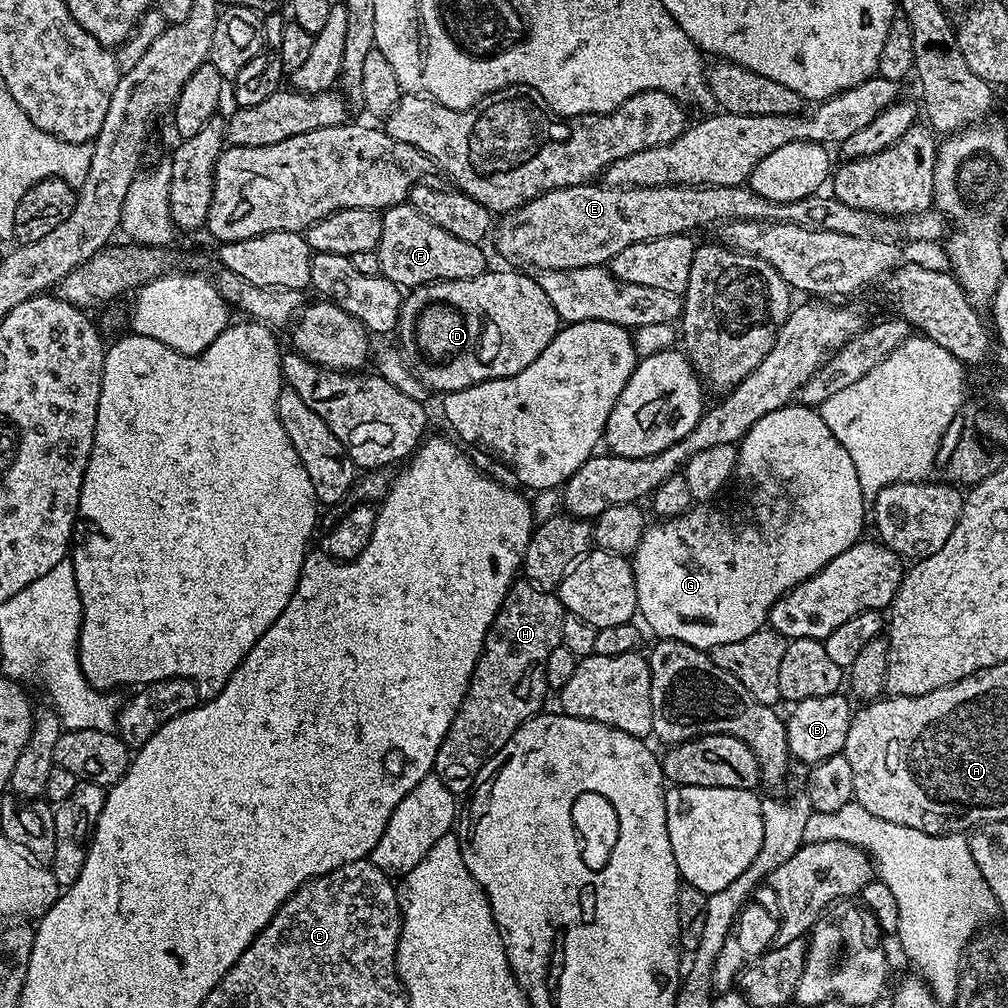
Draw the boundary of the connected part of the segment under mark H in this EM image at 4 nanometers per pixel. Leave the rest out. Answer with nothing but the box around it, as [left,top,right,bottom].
[434,578,565,794]

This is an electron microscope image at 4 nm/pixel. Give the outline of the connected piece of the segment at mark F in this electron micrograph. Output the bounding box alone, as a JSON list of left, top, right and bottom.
[374,202,489,290]

